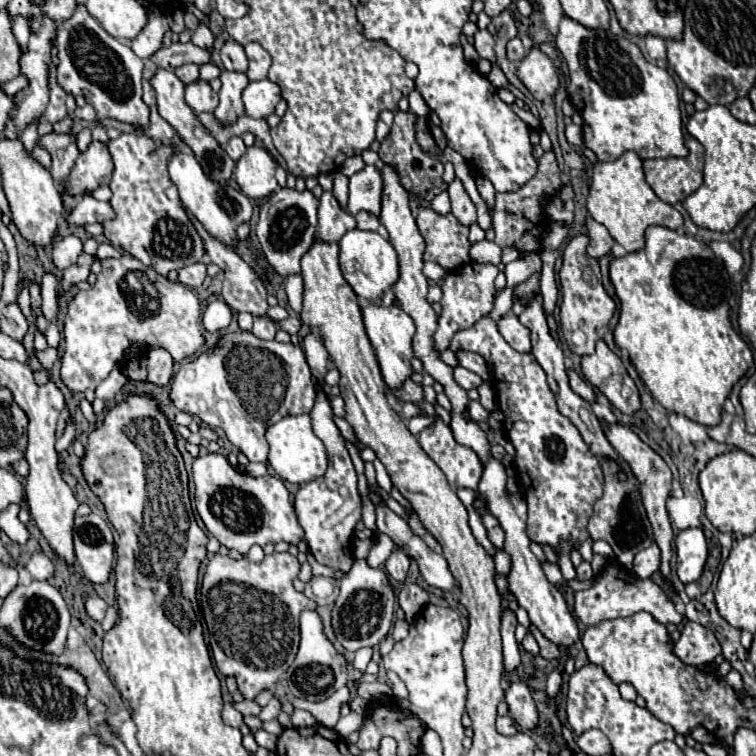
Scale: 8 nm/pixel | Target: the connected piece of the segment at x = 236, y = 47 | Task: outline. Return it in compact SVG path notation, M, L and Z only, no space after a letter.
M233 39L225 41L225 45L221 47L221 61L223 61L223 67L229 71L247 71L245 49Z

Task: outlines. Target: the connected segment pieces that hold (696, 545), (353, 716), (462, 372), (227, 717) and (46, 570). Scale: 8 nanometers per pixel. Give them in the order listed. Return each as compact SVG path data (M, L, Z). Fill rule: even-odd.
M685 529L675 539L675 551L677 551L677 577L683 583L693 583L701 577L703 565L707 561L707 541L703 531L697 529Z
M352 709L350 713L339 719L335 725L334 730L341 738L346 738L351 733L357 731L363 723L364 718L355 713Z
M457 365L457 367L453 367L453 377L455 377L455 381L457 381L457 385L461 385L463 389L473 389L473 387L479 387L481 385L481 377L477 375L477 373L473 373L473 371L469 371L469 369L465 369L465 367L461 367L461 365Z
M233 703L225 705L223 707L223 721L231 727L241 727L243 725L243 715L233 707Z
M35 553L27 563L27 571L33 575L33 579L49 579L53 573L53 563L43 553Z

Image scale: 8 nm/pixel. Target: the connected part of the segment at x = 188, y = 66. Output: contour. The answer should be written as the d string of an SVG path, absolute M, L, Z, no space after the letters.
M185 63L185 67L177 67L173 71L183 83L191 83L191 81L197 81L199 79L199 67L195 63Z

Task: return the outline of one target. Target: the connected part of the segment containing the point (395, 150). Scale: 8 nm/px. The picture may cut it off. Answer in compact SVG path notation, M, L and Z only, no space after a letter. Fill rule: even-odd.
M395 111L395 119L391 125L389 135L385 137L385 141L381 143L379 149L379 157L383 163L393 165L399 171L401 183L407 191L417 193L419 197L431 201L435 195L439 195L443 189L447 189L447 183L443 181L443 161L439 159L439 155L433 155L429 151L421 151L421 145L417 143L417 115L413 111Z

